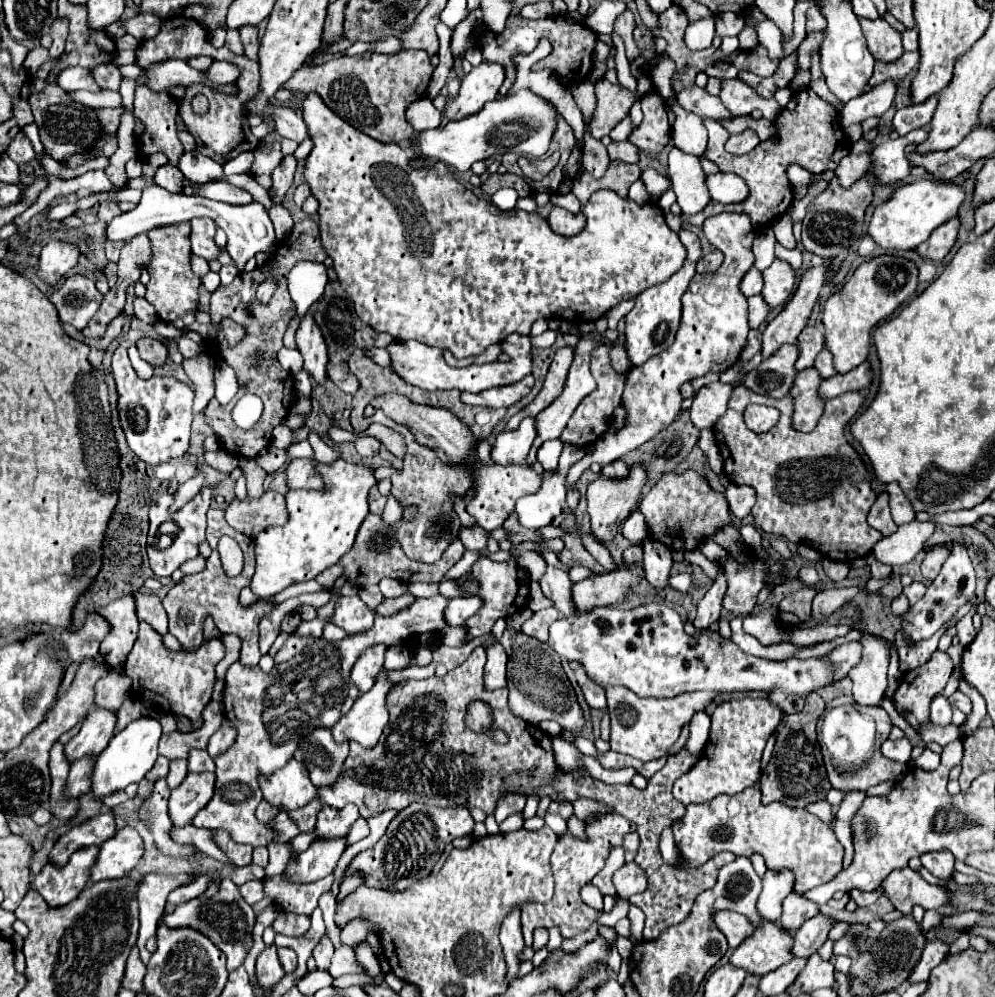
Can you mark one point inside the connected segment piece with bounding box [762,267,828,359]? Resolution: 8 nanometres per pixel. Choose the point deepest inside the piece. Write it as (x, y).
(786, 326)

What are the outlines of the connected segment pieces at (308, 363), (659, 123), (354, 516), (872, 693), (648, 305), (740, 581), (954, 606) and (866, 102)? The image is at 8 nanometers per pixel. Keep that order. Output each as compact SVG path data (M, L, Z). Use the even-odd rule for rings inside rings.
M306 313L302 317L300 327L296 331L296 343L298 343L298 351L304 357L304 369L318 383L324 383L326 363L328 363L328 349L326 349L324 337L322 337L320 327L316 325L312 313Z
M646 93L642 97L642 111L644 121L630 133L628 141L648 155L658 155L668 145L672 135L664 99L658 93Z
M340 457L316 469L324 479L324 487L296 491L294 497L286 497L290 521L284 527L268 527L256 537L256 573L250 589L258 597L270 597L292 583L310 581L338 563L352 549L358 527L368 515L368 493L378 483L372 467L348 463Z
M870 635L862 637L860 643L864 645L862 661L848 673L854 683L854 699L858 705L880 705L888 689L888 645Z
M680 229L678 231L680 235L680 241L684 243L688 255L686 255L686 261L684 261L684 267L672 275L672 279L664 281L664 283L658 283L646 291L642 291L638 297L636 297L636 305L634 309L626 315L626 349L628 349L628 359L630 359L630 365L642 365L646 363L650 357L658 355L660 351L668 349L674 341L674 335L678 331L678 325L680 325L680 317L682 317L682 295L686 293L688 285L692 283L692 277L696 275L696 263L700 261L702 257L702 245L700 245L700 239L688 231L688 229Z
M752 551L752 565L738 563L732 555L722 565L728 577L728 591L724 597L724 609L736 617L746 617L756 605L756 597L764 585L764 561Z
M954 543L950 557L942 565L938 577L928 585L926 595L902 615L902 631L914 641L924 641L932 637L938 629L942 629L946 623L954 619L956 611L974 597L974 591L976 591L976 571L970 561L970 555L962 543Z
M884 81L882 85L872 87L864 95L848 101L840 111L840 121L844 129L848 129L854 123L862 123L868 117L882 117L892 105L894 93L896 93L896 85L892 81Z

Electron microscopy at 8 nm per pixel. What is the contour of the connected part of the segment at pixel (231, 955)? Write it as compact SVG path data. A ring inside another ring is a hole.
M222 879L220 881L220 891L212 897L202 897L202 899L192 899L188 903L182 903L176 907L174 913L164 917L164 923L168 927L196 927L204 935L208 935L218 949L222 949L228 957L228 971L238 969L244 963L244 957L248 955L252 947L252 929L254 929L254 911L250 905L262 900L264 889L261 881L251 880L236 887L232 879ZM241 895L241 897L240 897ZM247 902L247 903L246 903ZM250 904L250 905L248 905Z

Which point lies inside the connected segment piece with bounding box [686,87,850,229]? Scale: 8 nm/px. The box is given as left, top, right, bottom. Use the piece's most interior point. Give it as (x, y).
(805, 135)

